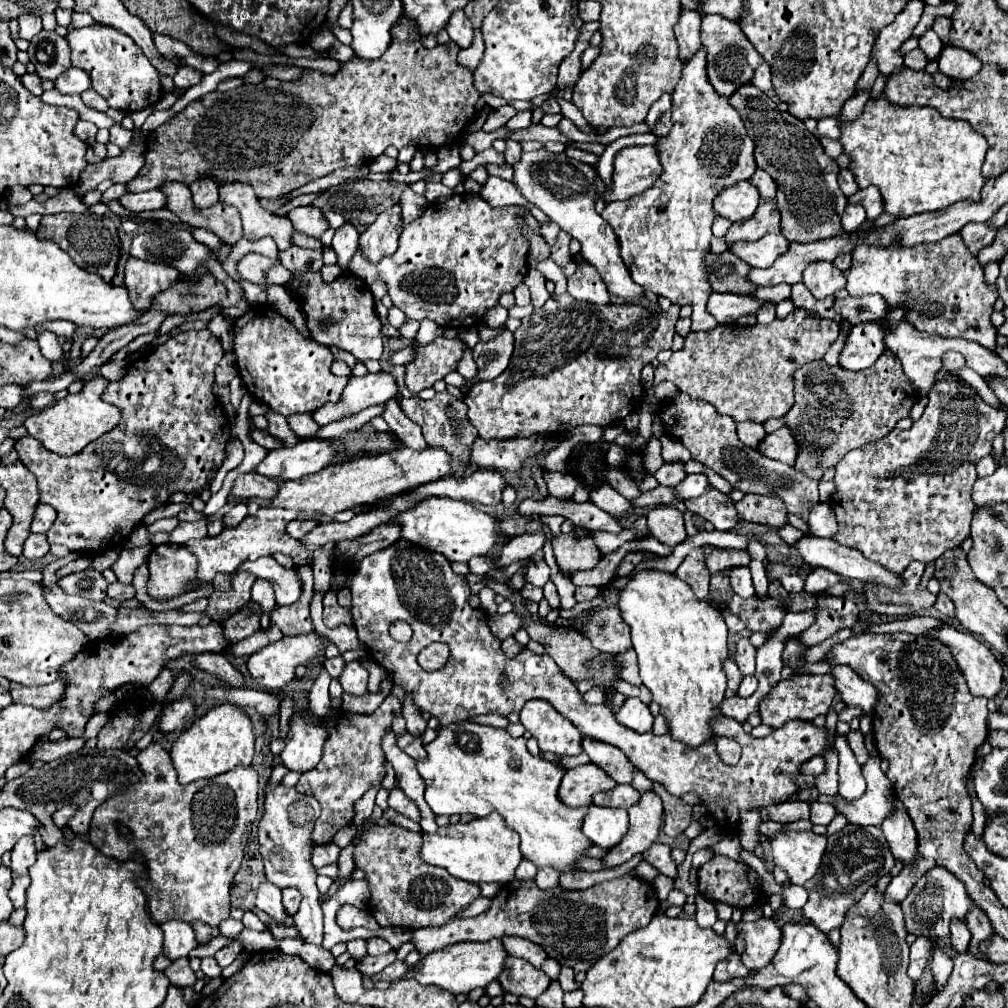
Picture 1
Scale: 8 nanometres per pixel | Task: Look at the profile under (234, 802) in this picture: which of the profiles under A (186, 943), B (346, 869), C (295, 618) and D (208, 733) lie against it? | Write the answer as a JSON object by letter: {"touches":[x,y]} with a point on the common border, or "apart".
{"A":{"touches":[175,919]},"B":"apart","C":"apart","D":{"touches":[202,778]}}

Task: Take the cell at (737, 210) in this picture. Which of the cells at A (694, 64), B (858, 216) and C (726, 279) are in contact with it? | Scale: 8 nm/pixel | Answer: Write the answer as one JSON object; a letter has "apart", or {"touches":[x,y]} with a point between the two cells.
{"A":{"touches":[721,191]},"B":"apart","C":"apart"}

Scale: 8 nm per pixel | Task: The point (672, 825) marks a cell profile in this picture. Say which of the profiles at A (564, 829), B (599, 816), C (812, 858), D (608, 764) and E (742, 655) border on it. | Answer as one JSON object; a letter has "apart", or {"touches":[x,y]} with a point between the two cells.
{"A":"apart","B":"apart","C":"apart","D":"apart","E":"apart"}

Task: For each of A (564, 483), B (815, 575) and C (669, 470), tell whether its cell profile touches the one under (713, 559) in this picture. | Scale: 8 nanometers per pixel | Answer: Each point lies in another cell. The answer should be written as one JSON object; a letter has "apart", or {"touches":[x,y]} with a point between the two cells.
{"A":"apart","B":"apart","C":"apart"}

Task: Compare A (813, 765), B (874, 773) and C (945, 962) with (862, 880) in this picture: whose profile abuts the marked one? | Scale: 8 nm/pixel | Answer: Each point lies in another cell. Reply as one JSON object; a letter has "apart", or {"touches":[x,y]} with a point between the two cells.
{"A":"apart","B":{"touches":[863,825]},"C":"apart"}

